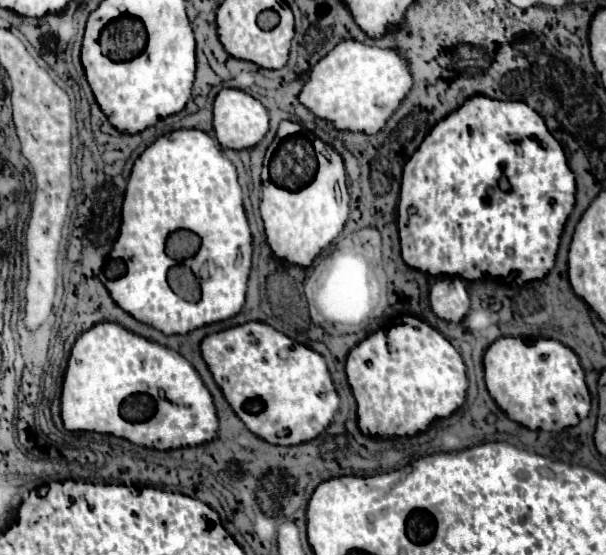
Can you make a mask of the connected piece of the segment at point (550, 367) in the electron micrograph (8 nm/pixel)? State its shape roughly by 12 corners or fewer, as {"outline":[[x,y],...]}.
{"outline":[[498,338],[486,388],[528,430],[590,412],[578,356],[556,340]]}

